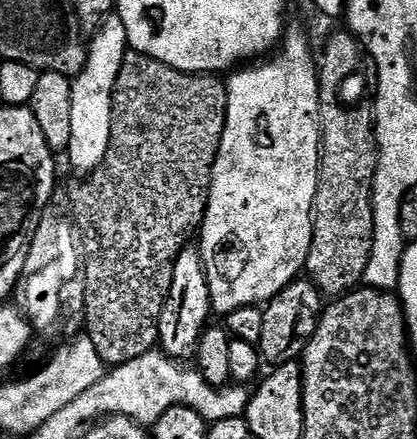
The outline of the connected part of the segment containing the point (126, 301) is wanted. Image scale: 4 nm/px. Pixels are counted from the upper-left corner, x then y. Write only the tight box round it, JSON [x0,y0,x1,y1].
[69,51,226,366]

